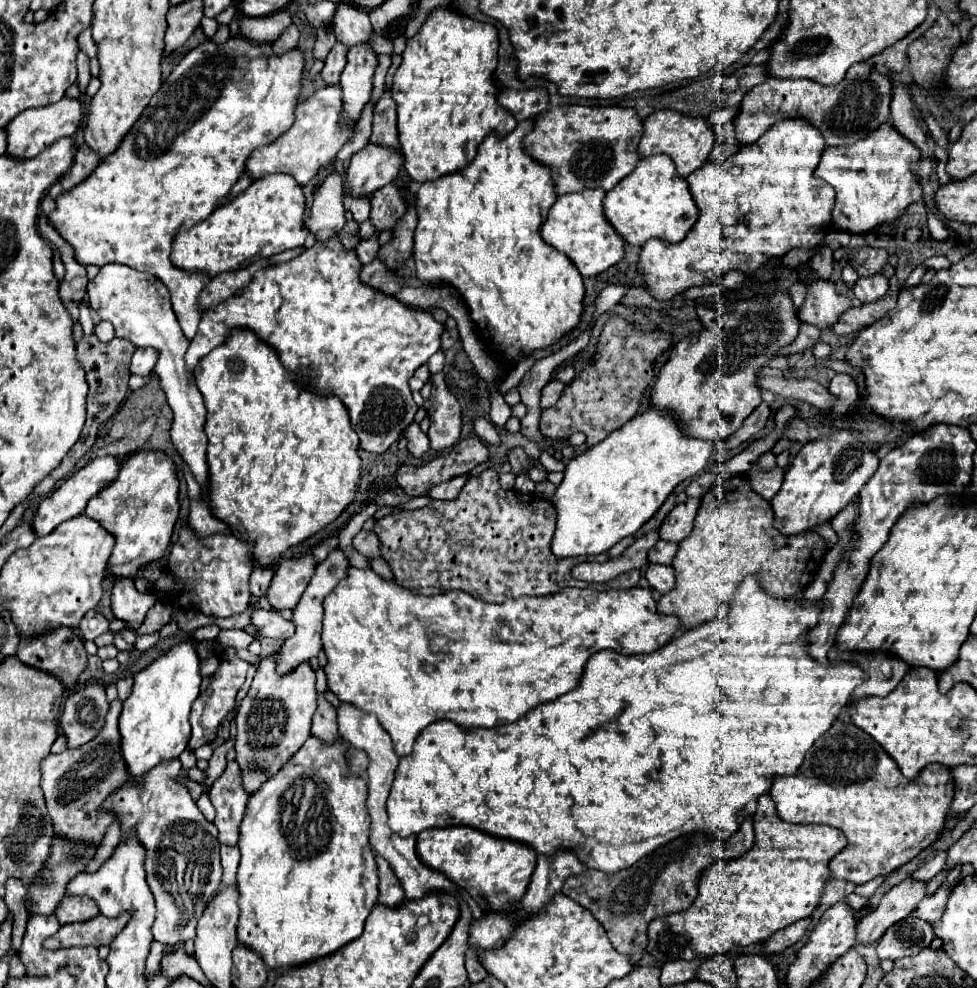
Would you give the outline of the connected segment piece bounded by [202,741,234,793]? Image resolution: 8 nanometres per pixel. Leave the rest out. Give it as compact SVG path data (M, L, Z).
M226 741L226 743L222 743L220 747L216 747L214 749L214 755L212 755L212 759L208 761L208 769L204 771L206 773L206 779L202 781L204 785L206 785L206 789L204 789L204 793L206 791L210 791L210 787L212 787L212 783L224 773L224 769L226 769L226 751L228 749L232 749L234 747L234 741Z

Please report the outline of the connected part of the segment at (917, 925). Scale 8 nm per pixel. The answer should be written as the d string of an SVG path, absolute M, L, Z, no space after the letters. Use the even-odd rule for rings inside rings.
M916 917L902 919L892 925L878 941L878 959L902 959L906 955L918 955L934 939L934 931L928 923Z

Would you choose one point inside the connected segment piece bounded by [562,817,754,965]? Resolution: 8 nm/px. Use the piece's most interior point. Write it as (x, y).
(666, 882)

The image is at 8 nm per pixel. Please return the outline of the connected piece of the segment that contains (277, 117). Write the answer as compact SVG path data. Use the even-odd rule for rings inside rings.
M236 35L232 39L228 39L224 45L216 45L212 41L204 41L200 47L192 49L178 65L176 69L170 73L170 77L162 83L162 87L158 89L158 93L150 99L150 105L144 109L144 113L140 115L140 119L132 125L132 129L128 131L128 137L124 137L120 141L120 147L108 155L108 159L102 159L100 165L96 167L96 171L92 171L92 175L88 177L88 181L80 183L80 187L74 187L72 191L62 191L56 199L56 209L50 213L48 223L62 235L62 239L66 239L72 249L74 249L74 259L88 267L88 265L108 265L108 263L120 263L138 271L146 271L150 275L154 275L156 279L160 279L172 297L172 307L174 313L178 317L178 323L184 331L184 337L188 337L192 341L192 337L198 331L198 323L202 317L202 311L198 307L198 293L210 283L210 277L206 273L188 273L188 271L180 271L170 263L170 253L172 253L172 241L176 237L176 233L180 231L182 225L186 225L186 221L204 221L218 205L218 201L222 201L228 191L232 189L232 185L238 181L238 177L244 173L244 163L250 157L250 153L262 145L268 145L272 141L276 141L284 131L288 131L288 127L292 127L294 123L294 109L298 105L298 93L300 93L300 81L302 81L302 69L304 69L304 57L298 49L292 49L288 53L284 53L282 57L276 57L272 53L270 45L254 45L248 39Z

